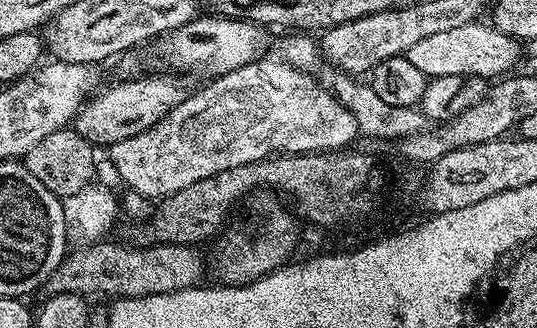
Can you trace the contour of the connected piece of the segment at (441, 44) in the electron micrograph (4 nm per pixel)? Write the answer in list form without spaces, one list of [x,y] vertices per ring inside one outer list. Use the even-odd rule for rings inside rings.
[[[476,20],[464,24],[462,28],[425,36],[413,44],[405,56],[419,72],[430,79],[437,76],[461,76],[495,80],[510,75],[521,59],[520,39],[510,38],[505,32],[495,29],[494,25],[482,26],[481,23]]]

